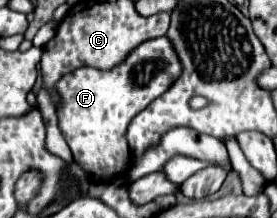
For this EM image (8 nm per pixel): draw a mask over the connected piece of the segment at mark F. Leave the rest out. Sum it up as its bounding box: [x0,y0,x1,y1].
[55,37,181,183]

